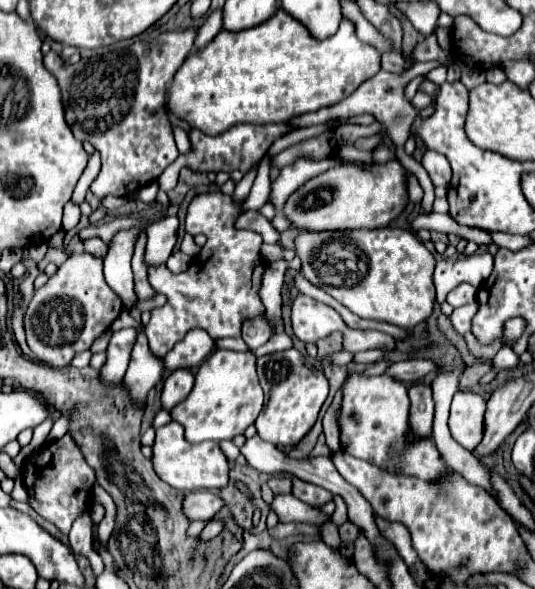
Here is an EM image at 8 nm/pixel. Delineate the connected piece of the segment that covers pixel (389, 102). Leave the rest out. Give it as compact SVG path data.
M418 63L414 65L410 71L402 73L402 75L394 75L394 73L388 73L388 71L378 71L374 77L366 79L352 95L348 95L346 99L342 99L340 103L332 105L332 107L324 107L316 113L308 113L308 115L300 115L300 117L292 117L286 125L292 125L294 129L302 129L302 127L310 127L310 125L316 125L316 123L324 123L328 119L334 119L334 117L356 117L356 115L362 115L362 113L372 113L378 121L382 121L386 125L386 133L392 137L392 141L396 143L396 151L398 151L398 159L404 157L404 143L410 135L410 125L412 125L412 119L416 117L416 109L404 99L404 85L418 77L418 75L424 75L428 73L430 69L438 67L440 63Z

